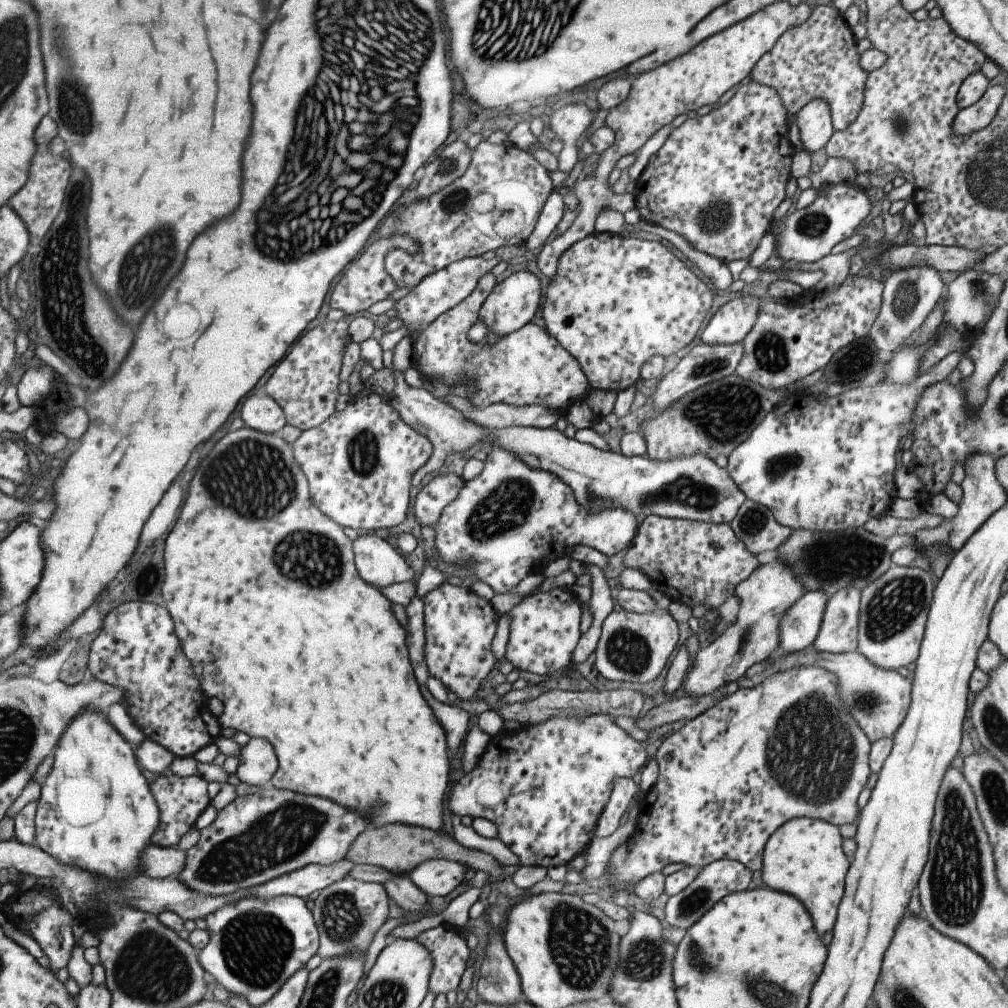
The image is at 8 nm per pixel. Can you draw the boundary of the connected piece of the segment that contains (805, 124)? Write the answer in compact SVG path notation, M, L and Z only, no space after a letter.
M813 99L796 112L798 139L803 150L809 154L823 148L834 131L830 121L828 104L821 99Z

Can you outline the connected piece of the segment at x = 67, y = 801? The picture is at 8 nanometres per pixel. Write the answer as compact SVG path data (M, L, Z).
M85 709L79 715L75 715L73 720L64 728L60 734L57 746L53 752L53 762L49 772L44 778L43 784L40 786L40 793L36 800L36 809L34 812L34 839L33 843L43 852L51 855L56 861L71 866L79 866L87 872L93 872L97 876L109 878L109 880L121 880L127 878L131 874L137 872L137 856L141 852L141 848L145 848L149 844L149 836L155 834L156 828L160 823L160 814L154 801L154 796L150 793L148 783L137 767L137 760L134 757L133 746L125 741L121 734L111 726L105 713L100 713L95 709Z

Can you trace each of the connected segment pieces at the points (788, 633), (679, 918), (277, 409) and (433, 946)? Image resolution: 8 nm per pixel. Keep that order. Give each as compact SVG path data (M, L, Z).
M807 591L803 593L803 596L800 596L799 600L794 602L791 605L791 608L788 608L782 614L782 617L779 621L778 633L780 639L778 642L778 648L771 657L763 660L763 662L768 663L769 659L778 659L785 653L797 652L809 647L810 644L814 641L814 638L817 636L827 601L828 596L821 591Z
M717 859L698 870L695 878L676 895L671 895L664 906L664 920L669 926L687 930L697 922L718 900L731 893L744 891L749 886L751 872L744 864L731 859Z
M267 395L249 396L239 408L239 418L247 428L267 434L287 424L281 407Z
M439 925L424 930L416 938L429 951L432 958L428 978L428 990L436 995L456 990L459 978L468 965L470 949L458 935L458 930L450 925Z

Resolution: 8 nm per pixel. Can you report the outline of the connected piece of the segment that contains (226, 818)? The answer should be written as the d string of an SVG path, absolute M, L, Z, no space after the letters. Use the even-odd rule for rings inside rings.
M266 786L249 796L236 796L216 812L212 823L199 831L197 842L184 852L184 865L175 878L200 895L230 895L251 886L262 885L307 865L327 866L341 860L346 856L351 843L367 828L367 824L369 820L365 820L365 816L359 816L349 808L341 808L331 800Z

